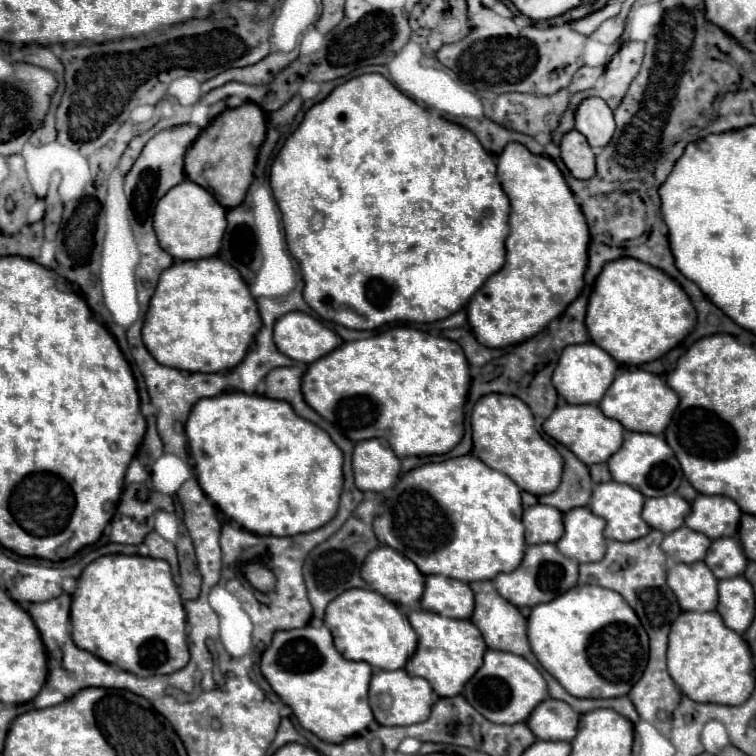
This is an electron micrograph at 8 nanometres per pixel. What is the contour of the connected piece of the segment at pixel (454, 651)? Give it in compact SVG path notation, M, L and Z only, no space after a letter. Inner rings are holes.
M422 608L410 612L408 618L418 634L418 648L408 660L406 672L428 678L438 696L458 696L464 690L468 678L472 678L472 674L476 674L484 662L482 658L486 652L486 642L480 630L470 620L454 620Z

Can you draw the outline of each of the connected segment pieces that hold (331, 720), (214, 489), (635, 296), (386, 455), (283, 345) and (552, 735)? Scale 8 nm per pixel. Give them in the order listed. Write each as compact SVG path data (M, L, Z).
M308 624L296 630L278 630L262 654L260 670L272 690L292 708L300 726L324 742L344 742L344 738L366 730L374 720L368 704L372 666L368 662L344 660L334 648L326 626Z
M246 392L202 398L186 420L186 436L202 490L242 528L260 536L292 536L318 530L334 518L344 484L342 450L322 428L300 418L288 402L276 402L268 396Z
M618 258L604 266L596 278L586 312L586 326L592 342L608 350L620 364L643 370L646 364L668 356L672 349L681 345L696 322L696 310L682 286L662 270L634 258Z
M384 438L358 442L352 456L356 486L362 492L384 492L392 488L400 474L400 458Z
M288 312L274 326L274 342L282 354L298 362L314 362L338 346L338 336L304 312Z
M548 698L536 706L528 718L528 728L540 740L566 740L570 742L576 736L580 714L572 710L562 700Z

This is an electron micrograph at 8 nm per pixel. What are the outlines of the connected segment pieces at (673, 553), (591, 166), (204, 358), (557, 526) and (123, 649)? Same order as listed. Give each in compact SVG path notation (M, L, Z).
M682 526L674 530L672 534L666 534L662 540L662 550L674 560L674 562L700 562L704 560L704 554L708 552L708 546L712 540L706 534L700 534L696 530L688 530L688 526Z
M572 130L568 132L562 142L560 142L560 156L568 170L572 172L574 178L588 180L596 174L596 164L594 164L594 152L588 146L588 140L578 132Z
M218 256L176 262L164 274L160 274L160 282L150 300L150 308L144 320L142 338L148 352L164 366L172 366L186 372L224 372L234 368L246 356L256 332L260 330L262 320L258 314L256 300L252 298L244 278L234 266L228 266Z
M534 504L524 510L524 526L526 526L526 544L544 544L558 542L560 534L564 534L564 514L554 506Z
M110 554L90 562L78 578L78 588L72 596L72 638L82 650L92 652L108 664L114 664L136 676L172 674L184 668L190 660L186 644L186 612L182 598L170 574L170 566L164 560L148 556L124 556Z

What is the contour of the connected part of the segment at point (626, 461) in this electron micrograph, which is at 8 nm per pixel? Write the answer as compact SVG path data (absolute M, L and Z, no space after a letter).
M626 432L624 444L608 460L608 468L616 482L624 482L638 490L642 488L642 494L646 498L672 494L672 492L676 492L676 488L680 486L680 480L682 480L680 464L676 460L676 456L672 454L672 448L668 446L668 442L662 436L644 434L644 432Z

